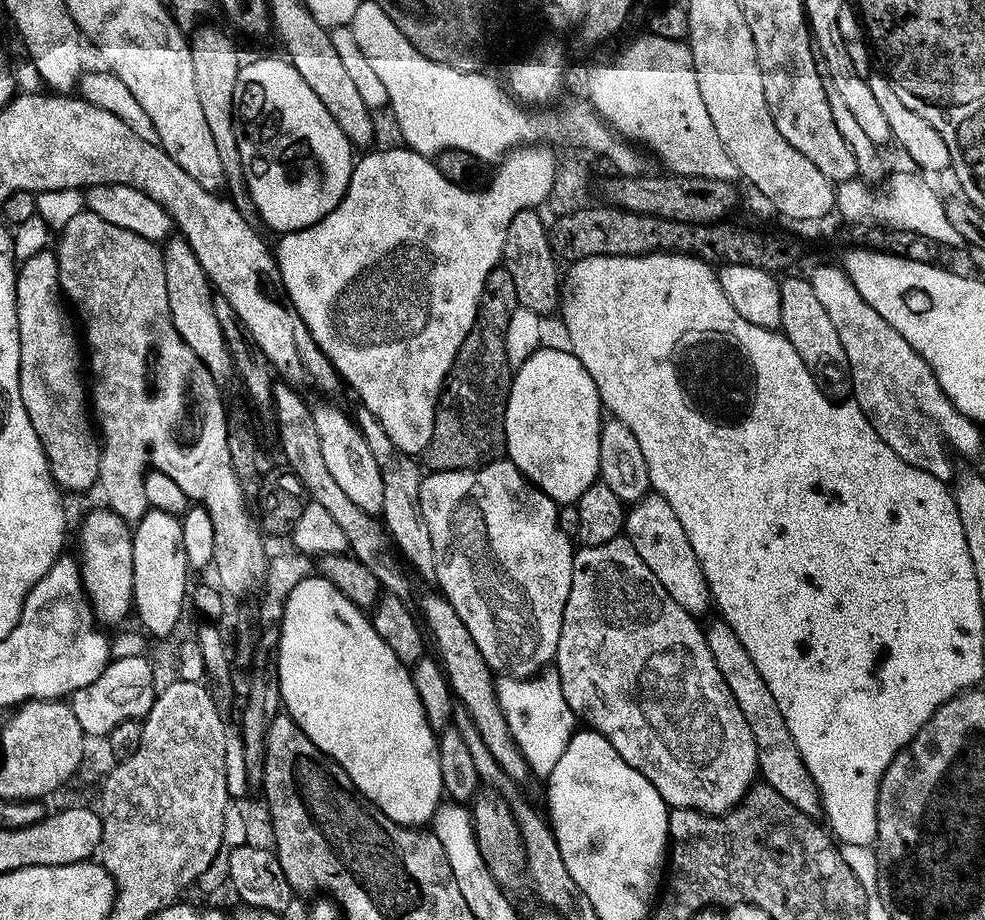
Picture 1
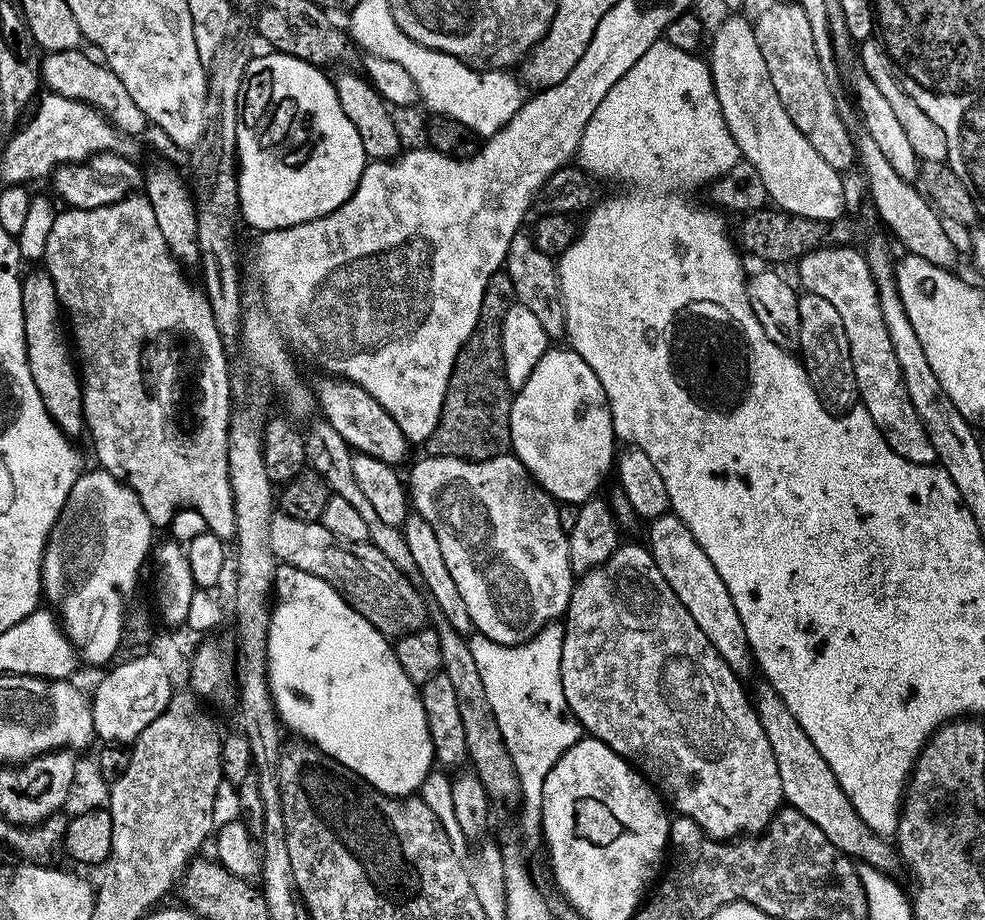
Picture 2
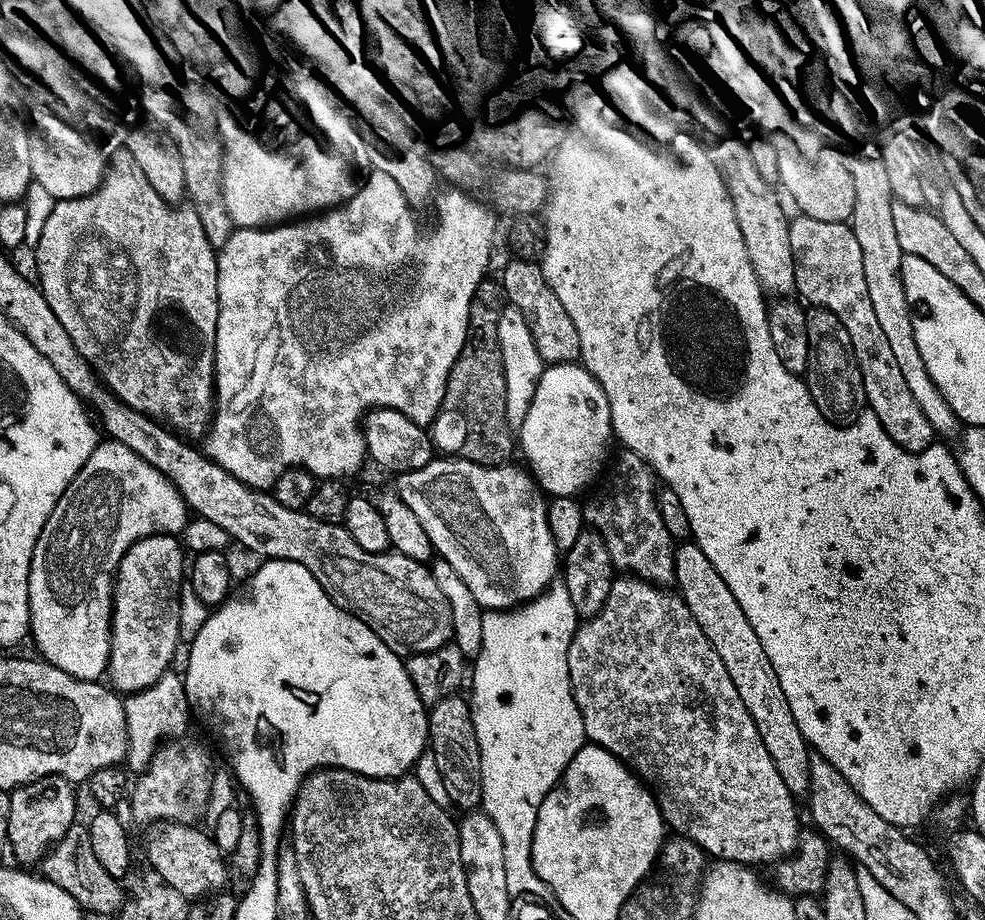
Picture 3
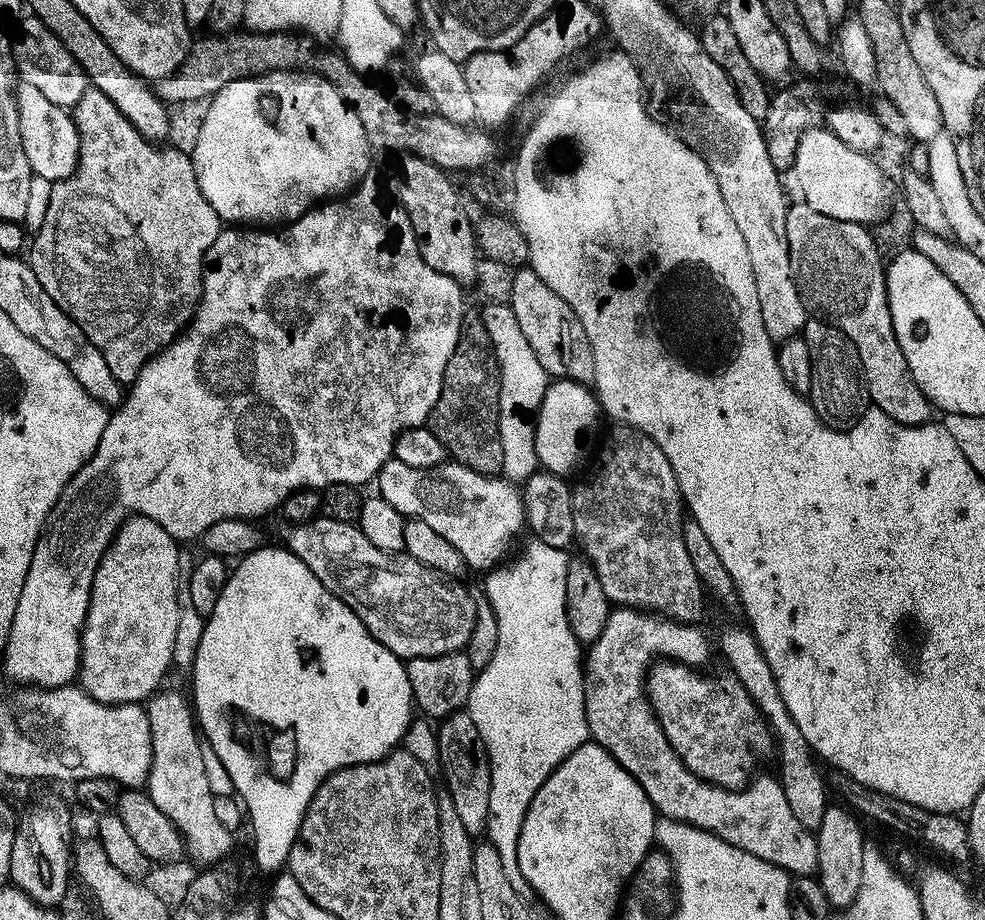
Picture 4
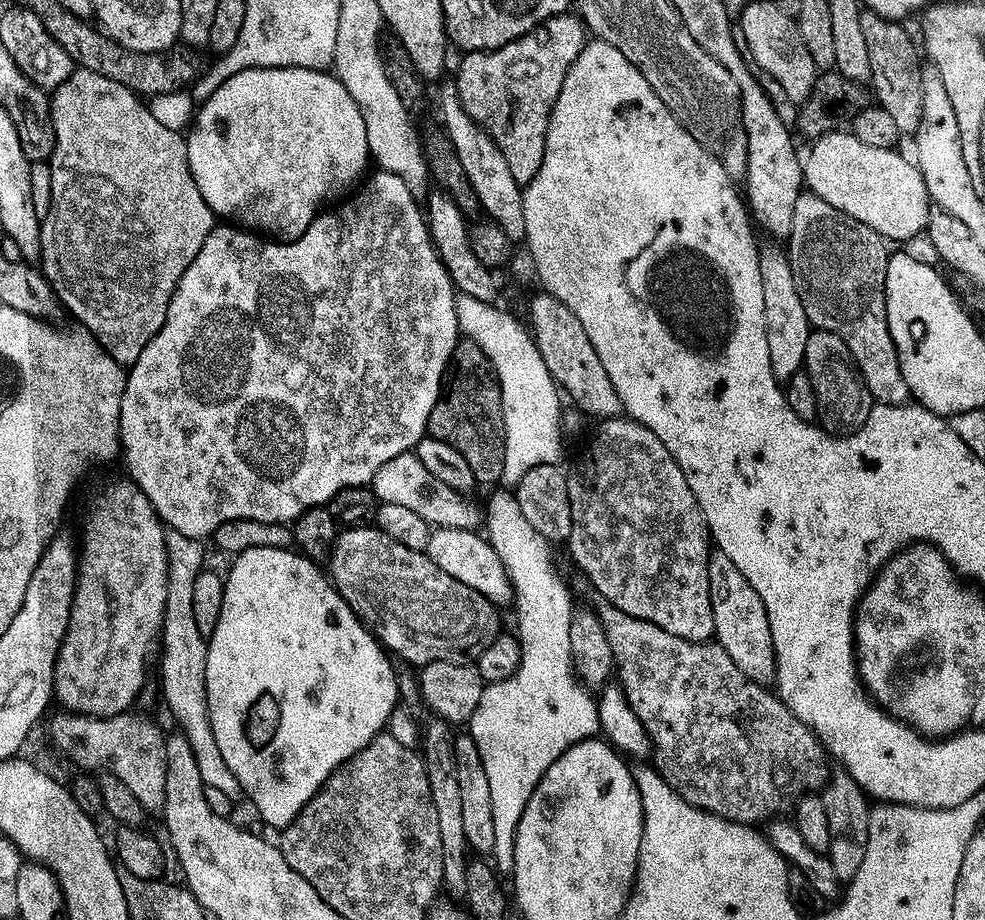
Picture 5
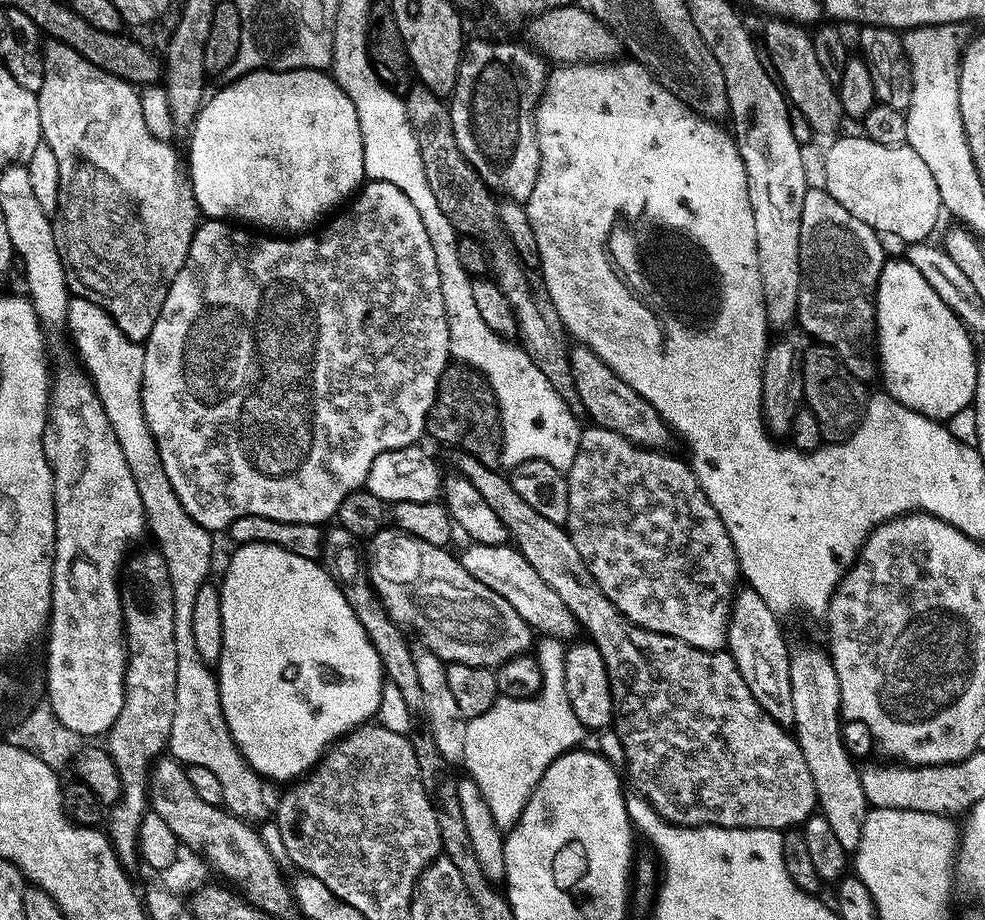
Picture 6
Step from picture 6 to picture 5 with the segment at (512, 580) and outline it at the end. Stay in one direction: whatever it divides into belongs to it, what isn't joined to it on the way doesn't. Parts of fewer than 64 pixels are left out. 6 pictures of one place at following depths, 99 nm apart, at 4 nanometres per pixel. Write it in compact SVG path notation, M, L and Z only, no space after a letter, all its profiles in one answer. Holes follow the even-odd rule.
M433 527L426 555L434 562L434 566L438 566L438 570L446 570L446 574L450 574L450 578L458 578L462 586L478 590L478 594L486 597L491 604L503 606L513 603L512 579L508 577L508 571L504 569L495 548L479 531L470 528Z

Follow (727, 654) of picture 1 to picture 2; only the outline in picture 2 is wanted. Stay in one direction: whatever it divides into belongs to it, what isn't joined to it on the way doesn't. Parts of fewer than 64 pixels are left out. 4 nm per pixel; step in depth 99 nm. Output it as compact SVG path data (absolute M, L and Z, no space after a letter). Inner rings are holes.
M760 682L754 692L754 707L762 722L762 730L766 730L766 738L770 740L770 750L774 752L774 762L778 764L778 778L782 780L782 794L787 807L798 810L838 846L844 855L852 857L853 861L863 862L874 867L881 873L891 873L891 868L898 864L898 853L885 837L870 831L858 818L854 806L840 786L835 774L822 754L806 738L806 730L786 710L786 702L782 702L779 694L767 682Z

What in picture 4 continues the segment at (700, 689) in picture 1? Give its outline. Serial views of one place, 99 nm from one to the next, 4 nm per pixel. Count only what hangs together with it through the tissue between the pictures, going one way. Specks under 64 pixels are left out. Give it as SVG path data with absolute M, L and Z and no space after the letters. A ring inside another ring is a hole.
M613 607L602 634L587 649L582 660L589 737L604 747L636 779L638 786L646 790L646 798L650 798L661 817L712 832L792 876L816 876L815 835L794 818L794 810L790 810L775 775L757 775L743 788L733 790L707 784L680 761L648 705L646 677L654 658L704 666L700 664L708 660L708 640L696 624L679 624L666 616L649 614L638 608Z

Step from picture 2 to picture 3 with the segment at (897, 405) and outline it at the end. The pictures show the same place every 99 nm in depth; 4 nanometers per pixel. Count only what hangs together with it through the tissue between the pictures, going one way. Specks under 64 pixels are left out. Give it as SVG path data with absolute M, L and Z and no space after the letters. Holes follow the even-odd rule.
M796 214L791 217L788 229L790 230L790 250L794 258L794 278L796 292L801 301L809 300L812 308L825 308L846 326L846 334L850 334L850 342L854 346L854 354L858 358L858 366L862 370L862 386L867 407L882 422L882 430L894 438L898 446L908 452L921 452L934 442L934 433L930 422L926 422L926 414L922 414L921 407L910 394L910 386L902 378L902 370L898 368L898 361L894 358L886 337L878 326L877 315L870 302L866 290L865 271L862 266L862 249L847 223L818 221L817 218Z

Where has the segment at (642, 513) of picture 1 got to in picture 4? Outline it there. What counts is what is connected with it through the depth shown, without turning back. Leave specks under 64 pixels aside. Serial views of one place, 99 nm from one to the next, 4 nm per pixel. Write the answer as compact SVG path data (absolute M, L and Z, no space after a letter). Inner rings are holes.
M728 624L721 630L720 652L724 655L725 662L732 667L729 668L731 675L735 676L742 687L748 691L750 698L756 704L756 709L763 716L764 723L768 725L768 730L771 732L774 741L774 757L776 756L777 762L780 763L778 779L782 790L786 794L786 802L790 805L790 810L794 810L794 818L798 818L798 822L802 822L802 826L815 830L822 826L822 814L826 814L826 810L830 807L830 800L828 800L828 790L830 794L830 788L824 785L824 776L820 773L821 765L818 763L812 747L806 742L806 738L802 738L802 730L798 730L798 726L794 726L794 718L790 718L790 710L786 710L786 702L782 702L778 682L774 682L774 674L770 670L770 662L766 662L760 644L752 634L751 627L741 624Z

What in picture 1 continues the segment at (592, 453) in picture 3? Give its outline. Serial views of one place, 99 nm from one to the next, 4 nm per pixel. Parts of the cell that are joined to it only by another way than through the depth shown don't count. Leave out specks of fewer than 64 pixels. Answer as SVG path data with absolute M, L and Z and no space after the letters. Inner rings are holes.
M541 346L512 377L506 406L506 453L518 470L557 505L575 504L600 475L602 403L598 386L570 350Z

